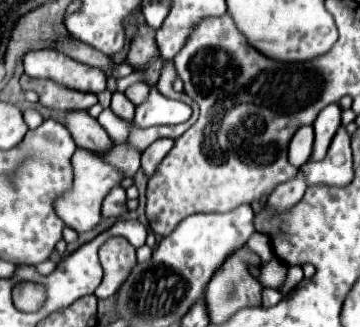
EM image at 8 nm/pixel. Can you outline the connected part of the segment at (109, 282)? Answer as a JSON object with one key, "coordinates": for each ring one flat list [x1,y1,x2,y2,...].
{"coordinates":[[111,237,101,249,99,259,105,271,105,277,101,285,97,287,95,295,99,299,111,297,117,293,117,289,123,285,125,277,131,273,131,269,137,265,135,261,135,247,125,241,125,237]]}

